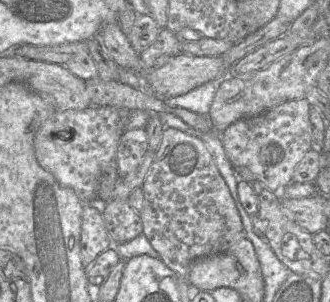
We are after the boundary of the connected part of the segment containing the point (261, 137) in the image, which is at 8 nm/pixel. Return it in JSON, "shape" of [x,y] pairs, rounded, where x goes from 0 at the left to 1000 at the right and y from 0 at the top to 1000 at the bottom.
{"shape":[[[918,321],[858,338],[782,384],[727,394],[667,444],[682,510],[709,556],[745,553],[779,596],[821,636],[845,639],[882,609],[891,560],[942,493],[945,424],[939,407],[939,341]]]}

